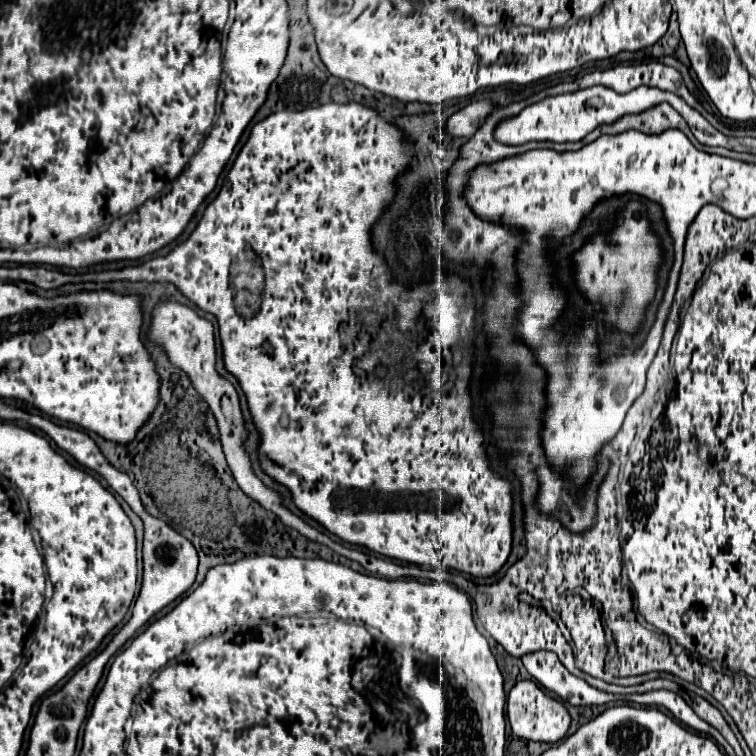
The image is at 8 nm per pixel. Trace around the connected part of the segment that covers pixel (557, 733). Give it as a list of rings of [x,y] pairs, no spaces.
[[[522,680],[518,682],[506,700],[506,712],[508,722],[512,726],[512,734],[522,740],[534,740],[534,742],[558,742],[566,736],[570,726],[570,714],[568,710],[554,698],[550,698],[536,682]]]

